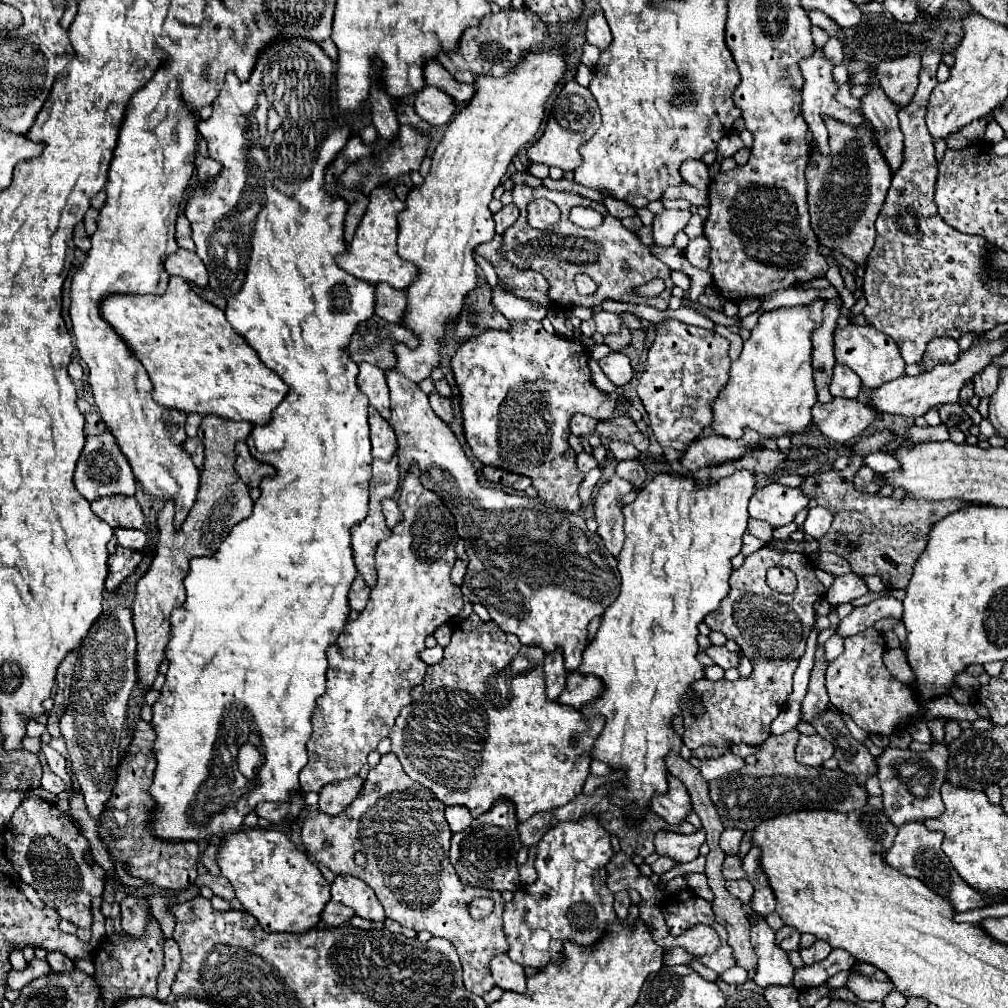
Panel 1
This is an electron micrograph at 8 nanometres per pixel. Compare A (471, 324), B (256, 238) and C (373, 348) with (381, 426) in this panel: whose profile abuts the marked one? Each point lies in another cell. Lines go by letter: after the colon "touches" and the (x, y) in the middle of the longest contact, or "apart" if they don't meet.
A: apart
B: touches (368, 433)
C: apart

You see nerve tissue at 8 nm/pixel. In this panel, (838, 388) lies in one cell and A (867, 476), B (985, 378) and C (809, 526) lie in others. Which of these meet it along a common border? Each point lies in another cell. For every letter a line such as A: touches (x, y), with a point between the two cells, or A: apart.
A: apart
B: apart
C: apart

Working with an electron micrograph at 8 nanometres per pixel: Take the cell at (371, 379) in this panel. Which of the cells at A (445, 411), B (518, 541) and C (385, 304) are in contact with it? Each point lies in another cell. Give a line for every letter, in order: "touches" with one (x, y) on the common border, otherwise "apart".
A: apart
B: touches (389, 395)
C: apart

